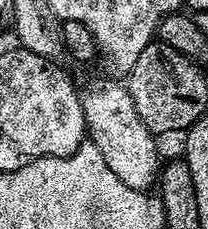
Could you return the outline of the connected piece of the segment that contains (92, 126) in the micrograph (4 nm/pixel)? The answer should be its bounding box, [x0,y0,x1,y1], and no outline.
[81,83,159,192]

